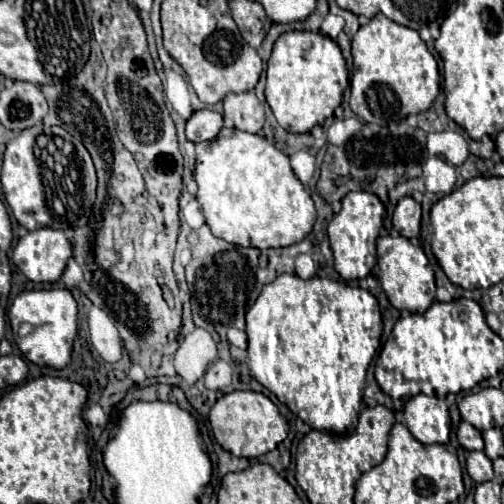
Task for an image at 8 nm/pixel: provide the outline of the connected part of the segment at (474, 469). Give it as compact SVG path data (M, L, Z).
M471 452L467 456L467 474L477 482L487 482L487 480L493 480L493 466L491 466L491 460L485 456L485 452Z

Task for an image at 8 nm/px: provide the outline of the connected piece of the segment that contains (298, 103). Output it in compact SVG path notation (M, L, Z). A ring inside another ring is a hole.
M285 32L277 38L271 58L267 62L265 98L271 106L277 122L287 132L303 134L315 126L323 126L327 118L333 118L333 112L341 104L343 92L347 86L349 86L349 72L345 66L345 58L333 40L329 40L327 36L321 36L321 34L315 34L315 32Z

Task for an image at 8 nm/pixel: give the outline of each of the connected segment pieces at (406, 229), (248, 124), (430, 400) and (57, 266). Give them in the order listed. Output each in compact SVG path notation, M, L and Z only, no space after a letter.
M401 198L395 214L393 214L393 228L405 238L417 238L421 226L421 206L413 198Z
M253 92L229 94L223 100L224 126L257 134L263 128L265 112Z
M417 394L405 406L405 424L421 440L421 444L449 442L449 410L445 400L437 396Z
M45 226L27 232L17 242L13 262L33 282L57 282L71 254L71 242L65 234Z

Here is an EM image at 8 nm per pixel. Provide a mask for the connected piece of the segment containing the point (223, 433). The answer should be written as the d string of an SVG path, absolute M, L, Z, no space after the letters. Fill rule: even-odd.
M231 392L223 394L209 412L209 422L215 440L221 448L229 450L233 456L257 458L269 450L275 450L287 438L287 420L279 414L277 406L263 394L257 392Z

